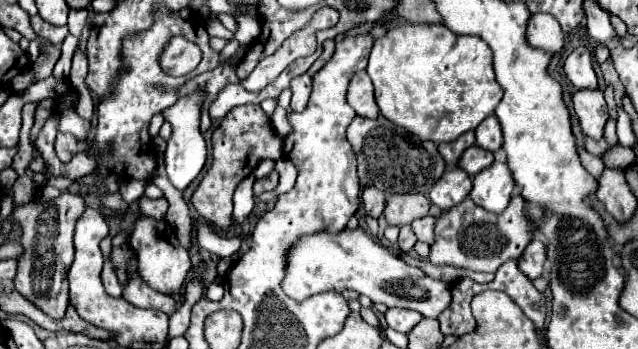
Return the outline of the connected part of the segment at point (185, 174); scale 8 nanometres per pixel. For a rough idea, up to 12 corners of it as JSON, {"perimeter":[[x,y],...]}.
{"perimeter":[[202,91],[162,111],[172,125],[164,153],[170,183],[184,191],[206,163]]}

